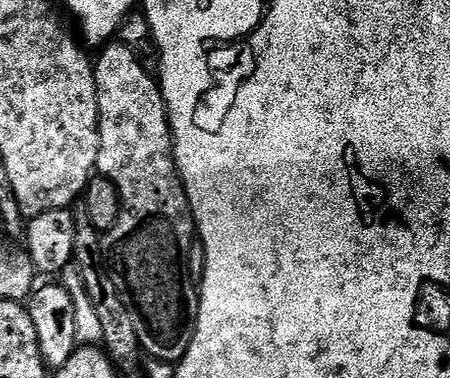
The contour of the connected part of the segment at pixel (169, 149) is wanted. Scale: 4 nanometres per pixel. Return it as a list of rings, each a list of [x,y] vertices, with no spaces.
[[[111,42],[102,49],[99,61],[94,61],[95,81],[97,82],[97,98],[99,99],[99,137],[101,146],[97,154],[95,167],[98,175],[109,178],[117,186],[119,197],[123,203],[123,211],[120,212],[117,222],[103,236],[103,262],[107,269],[107,275],[113,278],[121,298],[125,298],[125,306],[133,314],[133,323],[137,329],[140,349],[147,352],[155,362],[178,362],[189,350],[195,333],[195,323],[199,317],[199,290],[196,281],[191,281],[191,243],[196,243],[197,229],[195,227],[195,216],[191,213],[191,203],[187,197],[187,191],[183,189],[183,179],[179,176],[179,168],[175,165],[175,140],[171,136],[171,123],[167,117],[167,103],[163,97],[163,90],[154,75],[147,73],[144,61],[138,52],[132,50],[128,44],[122,42]]]

